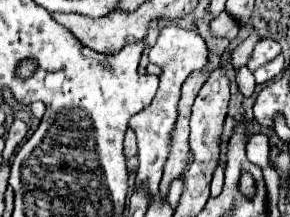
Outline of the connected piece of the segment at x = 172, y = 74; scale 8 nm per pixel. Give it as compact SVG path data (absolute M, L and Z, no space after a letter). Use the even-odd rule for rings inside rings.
M166 26L160 32L158 42L154 44L154 48L150 50L148 56L150 56L152 64L158 64L162 68L160 88L158 88L152 104L148 108L144 108L142 112L138 112L130 120L130 128L138 134L138 150L140 150L140 154L138 154L140 166L138 166L136 182L146 182L148 192L152 196L156 196L158 184L162 178L162 168L164 168L166 158L170 154L170 148L172 148L172 130L174 130L176 118L178 118L180 88L182 88L184 80L190 76L190 72L204 70L208 66L208 48L206 48L204 38L198 32L182 30L176 26Z

